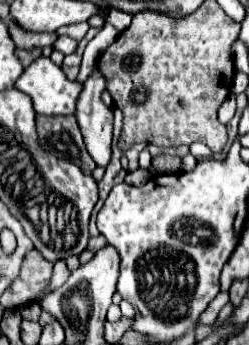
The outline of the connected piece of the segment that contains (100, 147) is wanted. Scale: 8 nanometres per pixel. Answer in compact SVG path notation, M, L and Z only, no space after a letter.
M95 68L83 82L81 96L77 98L77 124L81 128L87 152L97 166L107 166L111 160L111 138L113 138L113 112L101 100L107 86L103 72Z

